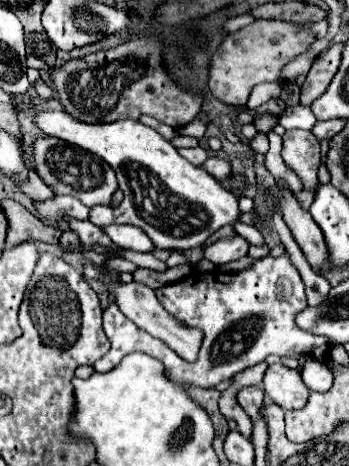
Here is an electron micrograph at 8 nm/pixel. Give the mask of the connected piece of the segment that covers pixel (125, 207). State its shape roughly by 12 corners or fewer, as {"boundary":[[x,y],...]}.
{"boundary":[[40,111],[46,135],[114,169],[134,223],[156,247],[198,247],[240,221],[236,195],[140,121]]}

